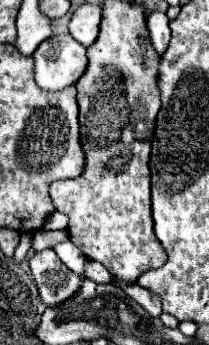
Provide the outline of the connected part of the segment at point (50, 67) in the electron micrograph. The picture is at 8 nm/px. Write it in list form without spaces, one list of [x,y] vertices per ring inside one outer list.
[[[58,34],[38,46],[34,56],[34,80],[44,90],[62,90],[78,82],[88,58],[70,34]]]

